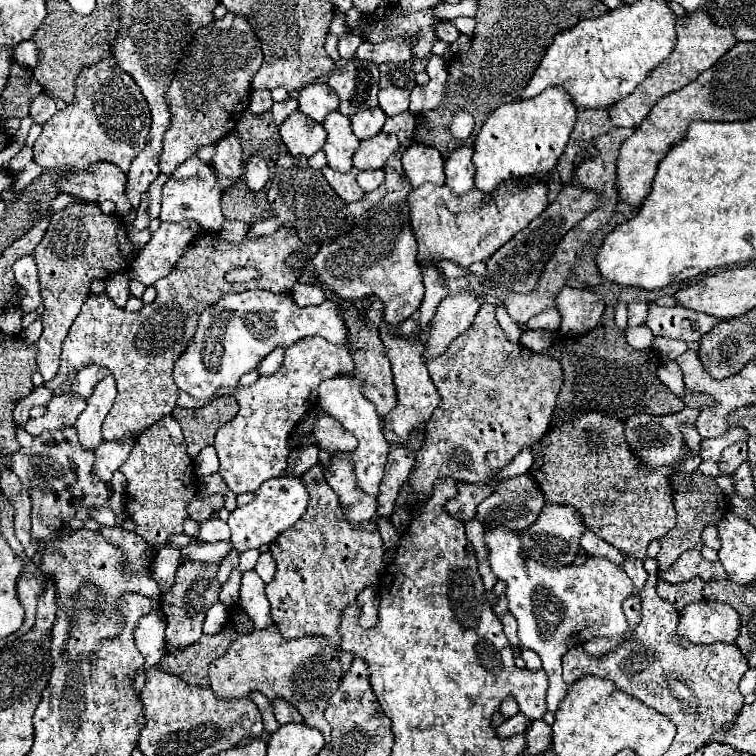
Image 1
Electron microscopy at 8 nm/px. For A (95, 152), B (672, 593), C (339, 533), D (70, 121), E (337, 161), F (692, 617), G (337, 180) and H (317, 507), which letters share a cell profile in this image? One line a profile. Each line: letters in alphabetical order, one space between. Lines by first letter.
A D
B
C H
E
F
G

